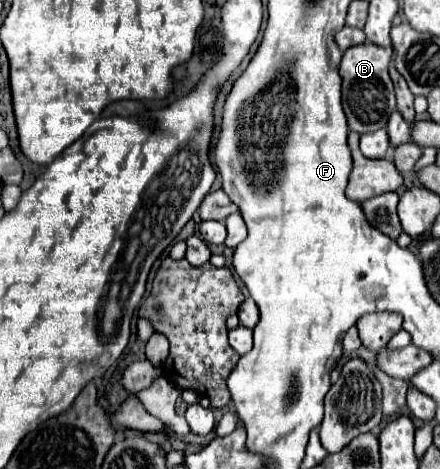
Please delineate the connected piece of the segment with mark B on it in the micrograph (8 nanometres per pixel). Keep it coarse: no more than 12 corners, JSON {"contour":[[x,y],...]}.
{"contour":[[352,46],[340,62],[342,106],[358,134],[396,108],[392,48]]}

